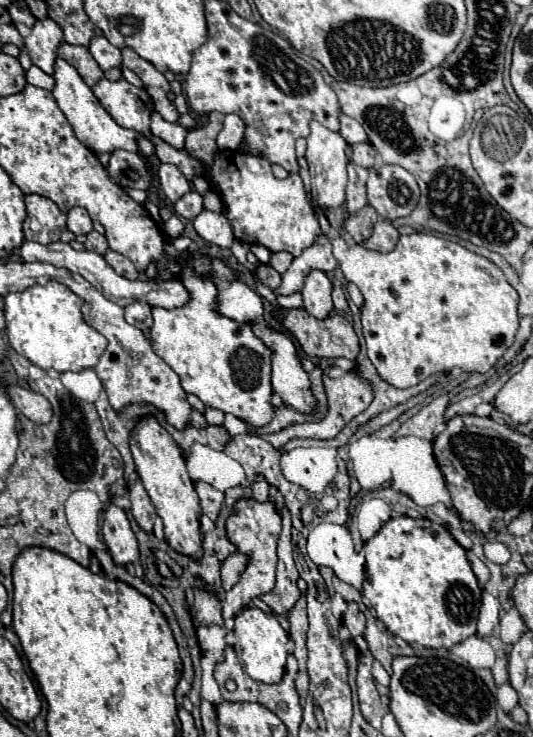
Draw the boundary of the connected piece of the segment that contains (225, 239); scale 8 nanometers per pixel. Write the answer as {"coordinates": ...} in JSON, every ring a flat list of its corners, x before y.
{"coordinates":[[204,209,194,219,194,229,202,239,206,239,208,243,214,243,218,247,230,247,234,243,232,227,222,213,214,213,214,211]]}

